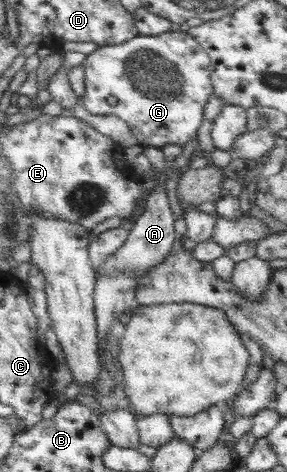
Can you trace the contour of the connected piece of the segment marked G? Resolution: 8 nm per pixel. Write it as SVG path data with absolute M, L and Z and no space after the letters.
M169 31L159 36L147 36L140 34L138 37L130 39L125 43L113 44L106 46L98 46L98 48L91 52L83 63L85 71L85 93L81 97L81 101L85 108L87 108L93 115L116 115L127 122L127 125L133 130L135 137L140 141L142 147L151 146L162 148L164 145L175 144L185 147L191 139L196 139L201 125L203 125L205 106L213 97L214 86L212 83L212 73L214 65L208 52L201 47L198 40L193 38L188 32L183 31Z

